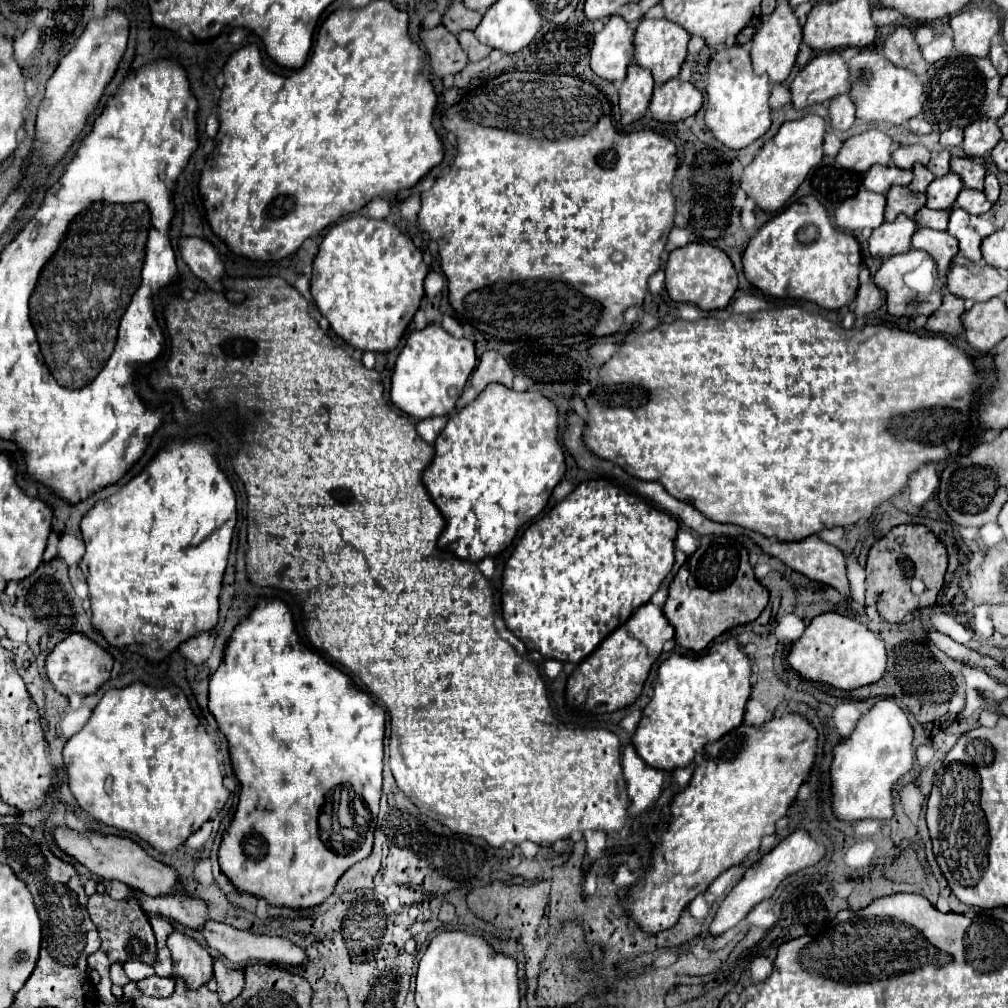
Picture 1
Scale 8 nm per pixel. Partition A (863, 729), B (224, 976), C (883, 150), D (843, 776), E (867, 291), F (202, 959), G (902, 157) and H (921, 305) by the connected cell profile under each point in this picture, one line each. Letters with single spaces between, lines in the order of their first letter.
A D
B
C
E
F
G
H

